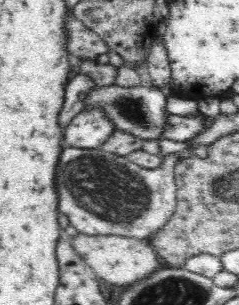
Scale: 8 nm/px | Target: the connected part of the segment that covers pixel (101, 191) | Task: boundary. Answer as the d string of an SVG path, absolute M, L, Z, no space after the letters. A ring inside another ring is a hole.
M64 149L59 168L59 194L61 204L59 210L69 216L70 225L75 226L79 233L94 237L131 237L137 240L149 241L175 215L177 208L177 183L175 164L183 160L181 151L171 152L162 157L162 163L154 169L143 168L131 162L126 156L119 156L99 149Z

